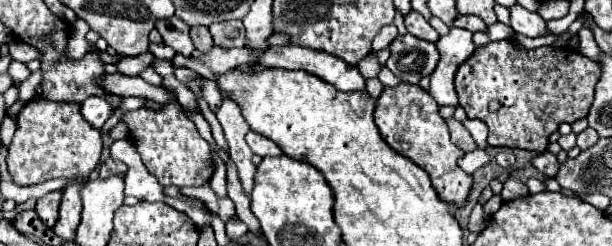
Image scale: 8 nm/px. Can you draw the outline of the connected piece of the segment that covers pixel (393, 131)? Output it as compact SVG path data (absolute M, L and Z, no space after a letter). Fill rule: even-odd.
M401 82L401 84L395 86L395 88L385 88L383 94L381 94L381 98L377 100L375 124L377 124L377 128L379 128L381 136L383 136L383 140L385 140L395 152L399 152L401 156L409 158L411 162L415 162L417 166L421 166L421 168L429 174L429 178L431 178L431 182L433 182L433 186L435 186L435 190L437 190L437 194L439 194L439 198L441 198L443 202L455 204L455 206L465 206L467 196L469 196L469 190L471 190L471 186L473 186L471 174L463 172L463 170L459 168L459 164L457 164L457 160L459 160L465 152L459 150L459 148L449 140L447 124L445 124L445 120L439 116L439 104L437 104L423 88L413 86L413 84L405 84L405 82Z

